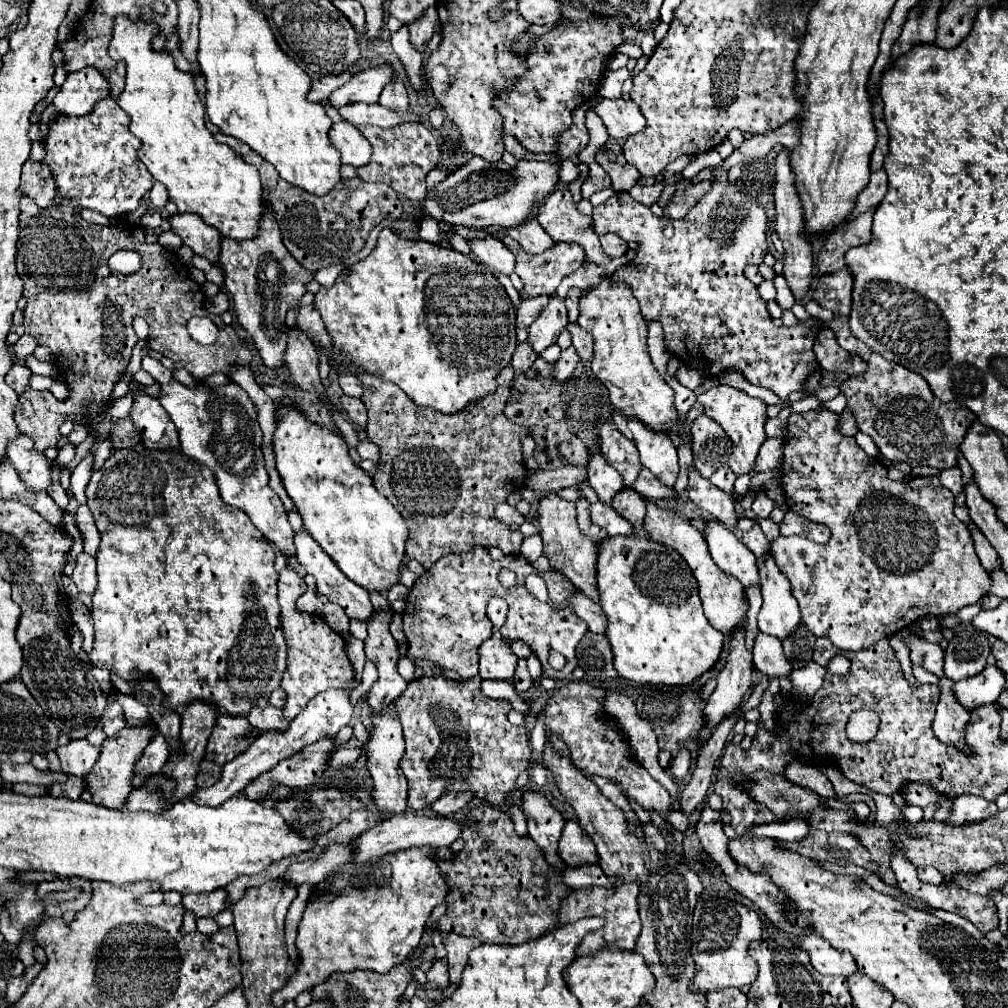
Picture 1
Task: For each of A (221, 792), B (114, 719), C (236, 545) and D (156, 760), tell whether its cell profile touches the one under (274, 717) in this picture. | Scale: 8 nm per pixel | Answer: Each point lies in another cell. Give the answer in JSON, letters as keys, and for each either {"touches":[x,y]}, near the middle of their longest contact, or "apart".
{"A":{"touches":[276,731]},"B":"apart","C":{"touches":[257,706]},"D":"apart"}

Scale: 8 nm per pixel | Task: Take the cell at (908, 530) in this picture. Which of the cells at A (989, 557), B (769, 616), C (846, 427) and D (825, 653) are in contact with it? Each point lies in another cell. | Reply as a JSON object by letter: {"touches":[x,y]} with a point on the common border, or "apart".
{"A":{"touches":[974,550]},"B":{"touches":[789,585]},"C":{"touches":[837,430]},"D":{"touches":[832,642]}}

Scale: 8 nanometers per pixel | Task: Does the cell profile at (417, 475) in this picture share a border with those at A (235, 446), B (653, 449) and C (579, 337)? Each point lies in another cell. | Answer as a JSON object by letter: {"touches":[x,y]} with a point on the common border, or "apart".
{"A":"apart","B":"apart","C":"apart"}

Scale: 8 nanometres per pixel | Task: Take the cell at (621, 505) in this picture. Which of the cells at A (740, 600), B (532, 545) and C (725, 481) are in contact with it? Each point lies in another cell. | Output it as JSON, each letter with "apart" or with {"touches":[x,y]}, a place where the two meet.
{"A":{"touches":[645,515]},"B":"apart","C":"apart"}

